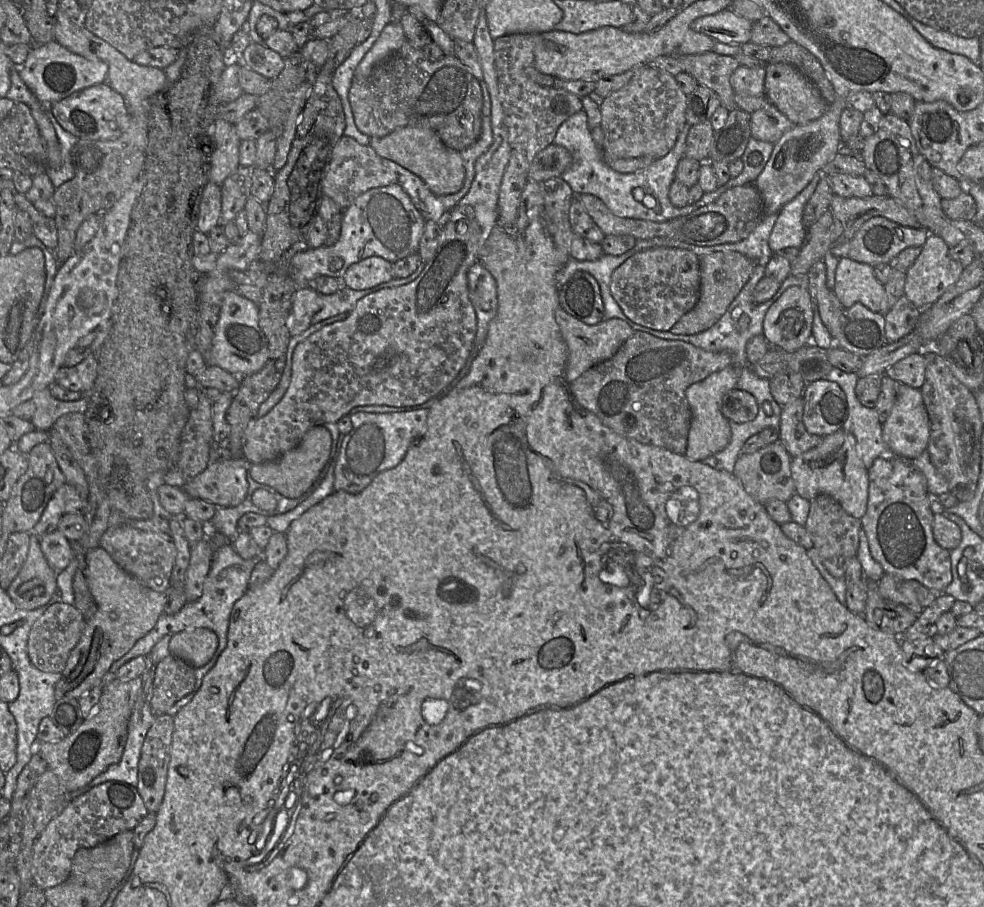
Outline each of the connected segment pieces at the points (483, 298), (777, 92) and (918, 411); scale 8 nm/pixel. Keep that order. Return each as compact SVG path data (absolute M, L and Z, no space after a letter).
M480 263L472 265L467 273L469 297L475 308L497 310L497 286L491 273Z
M767 63L765 65L765 96L794 125L803 125L823 116L829 104L823 99L818 88L797 68L786 63Z
M900 384L896 402L883 423L882 436L898 457L914 459L927 449L930 421L920 389Z

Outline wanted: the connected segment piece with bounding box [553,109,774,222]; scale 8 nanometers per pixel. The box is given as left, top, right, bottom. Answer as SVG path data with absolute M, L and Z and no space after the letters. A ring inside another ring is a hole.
M582 109L565 120L557 130L554 142L569 151L572 156L571 166L560 176L575 195L590 194L599 198L616 216L634 219L643 219L653 222L665 222L672 218L691 213L696 208L705 206L716 200L726 189L735 186L753 185L769 160L774 144L750 138L741 160L743 171L737 177L732 177L724 186L713 192L704 193L695 204L689 203L685 207L674 206L669 198L672 182L675 180L675 171L679 161L685 156L685 146L691 125L686 123L679 134L672 150L660 159L654 160L649 166L634 173L622 174L610 168L604 160L602 148L591 137L587 114ZM752 153L760 153L762 161L753 166L748 162Z

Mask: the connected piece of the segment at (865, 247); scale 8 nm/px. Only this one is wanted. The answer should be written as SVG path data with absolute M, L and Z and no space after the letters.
M885 217L867 220L842 248L842 257L874 266L890 262L908 247L923 247L929 232L902 226Z

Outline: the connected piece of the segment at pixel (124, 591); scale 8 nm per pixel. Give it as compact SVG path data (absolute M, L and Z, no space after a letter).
M96 547L85 552L85 577L89 590L97 604L96 613L86 621L81 637L70 652L62 677L55 687L55 697L79 699L84 693L96 686L103 686L111 677L109 669L113 662L123 657L134 644L145 636L164 612L166 596L144 586L137 578L123 570L103 548Z

